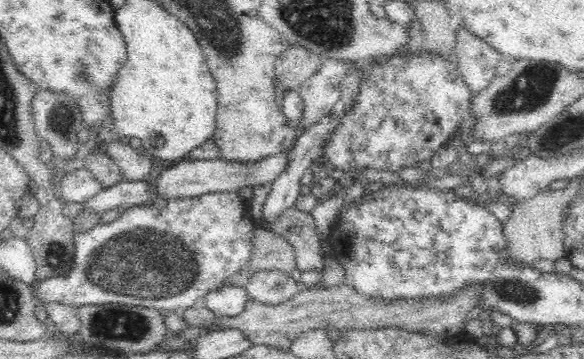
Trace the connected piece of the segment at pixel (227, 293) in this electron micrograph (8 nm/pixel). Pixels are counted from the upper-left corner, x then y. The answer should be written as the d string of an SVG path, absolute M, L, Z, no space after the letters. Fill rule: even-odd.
M224 285L217 290L211 291L204 299L203 304L213 314L218 316L236 316L247 307L247 301L250 298L244 287L236 287L233 285Z

